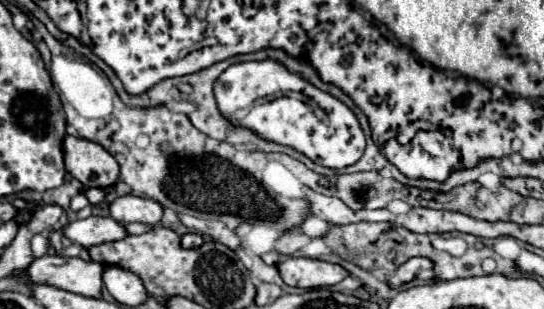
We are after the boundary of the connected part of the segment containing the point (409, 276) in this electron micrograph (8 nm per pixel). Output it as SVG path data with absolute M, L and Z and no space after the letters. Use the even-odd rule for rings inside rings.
M417 256L417 258L411 258L409 262L405 262L403 266L397 268L395 276L391 280L387 280L393 288L405 284L405 282L411 282L421 270L431 270L433 268L433 262L429 258L423 258L423 256Z

